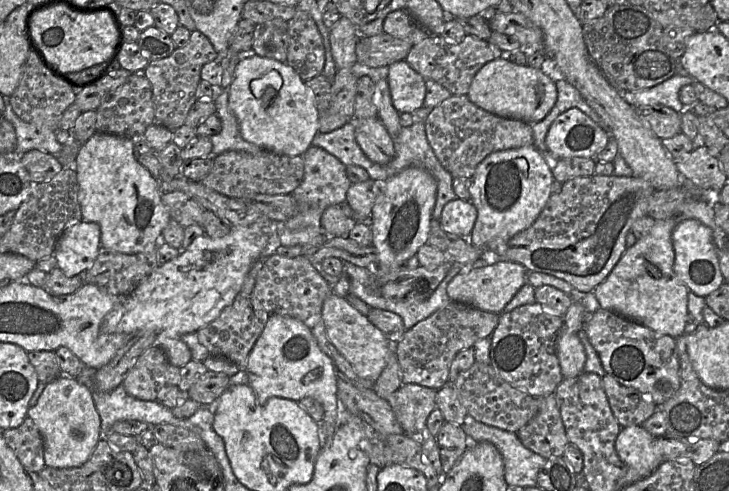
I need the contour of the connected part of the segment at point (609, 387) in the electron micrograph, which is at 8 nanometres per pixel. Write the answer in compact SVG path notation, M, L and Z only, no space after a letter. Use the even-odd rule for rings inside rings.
M607 373L601 379L613 415L622 427L642 425L661 407L648 395L619 383Z

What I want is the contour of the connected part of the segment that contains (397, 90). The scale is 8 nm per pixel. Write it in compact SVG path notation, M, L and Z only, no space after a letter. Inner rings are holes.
M405 60L386 67L393 106L399 113L411 113L423 107L426 95L425 78Z

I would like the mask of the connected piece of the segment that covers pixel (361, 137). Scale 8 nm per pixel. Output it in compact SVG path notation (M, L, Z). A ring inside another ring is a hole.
M378 117L355 119L355 139L374 163L385 165L395 156L393 139Z

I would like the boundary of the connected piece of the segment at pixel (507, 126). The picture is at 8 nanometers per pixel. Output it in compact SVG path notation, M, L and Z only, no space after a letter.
M466 95L450 96L436 106L424 121L426 137L436 158L453 178L472 179L476 167L489 154L534 145L529 123L504 118L481 109Z

